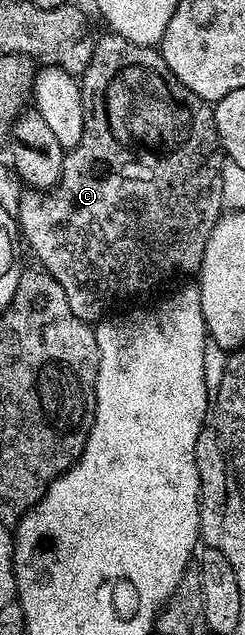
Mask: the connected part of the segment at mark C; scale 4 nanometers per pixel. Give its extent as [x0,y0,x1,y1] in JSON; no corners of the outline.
[16,33,224,321]

